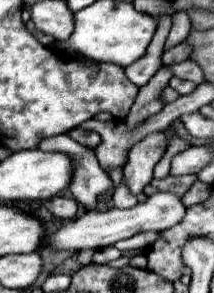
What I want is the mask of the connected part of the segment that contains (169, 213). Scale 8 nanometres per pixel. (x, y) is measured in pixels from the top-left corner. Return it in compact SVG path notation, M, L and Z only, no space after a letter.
M157 192L153 196L147 196L145 202L137 202L133 208L127 208L127 210L111 208L107 212L87 212L79 220L71 220L69 224L61 226L61 230L57 230L53 236L47 236L43 242L43 248L51 246L53 250L71 250L71 252L79 252L85 248L99 250L99 248L111 246L119 240L131 238L145 230L173 228L175 224L179 224L183 220L185 212L187 212L187 208L181 202L181 196L177 196L173 192Z

